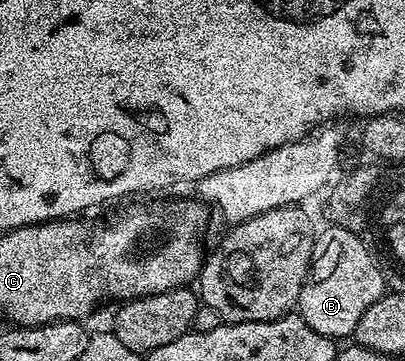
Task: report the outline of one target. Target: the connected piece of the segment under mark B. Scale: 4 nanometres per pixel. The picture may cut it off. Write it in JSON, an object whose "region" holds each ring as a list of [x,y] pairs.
{"region":[[[328,226],[316,237],[312,265],[300,291],[298,314],[318,334],[333,338],[351,337],[358,318],[384,295],[384,272],[376,265],[372,252],[357,233],[344,227]]]}

